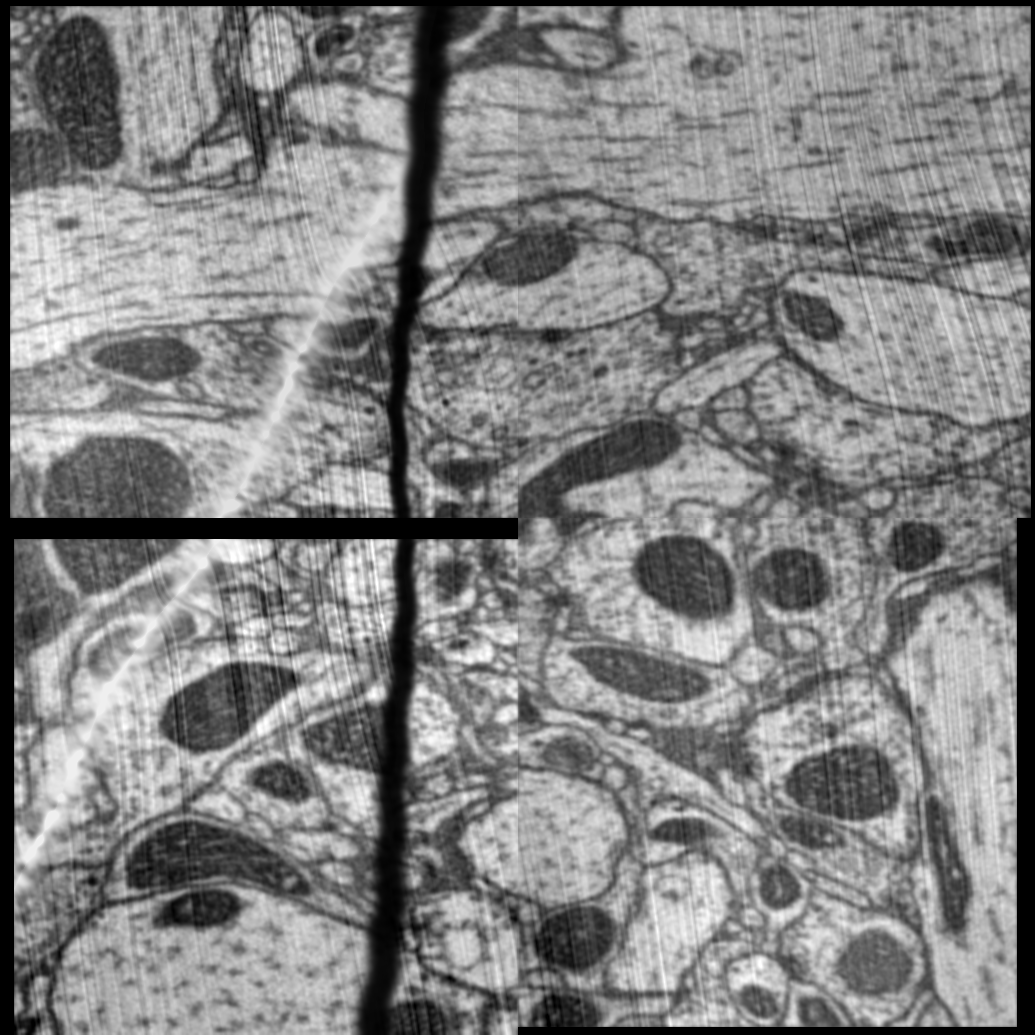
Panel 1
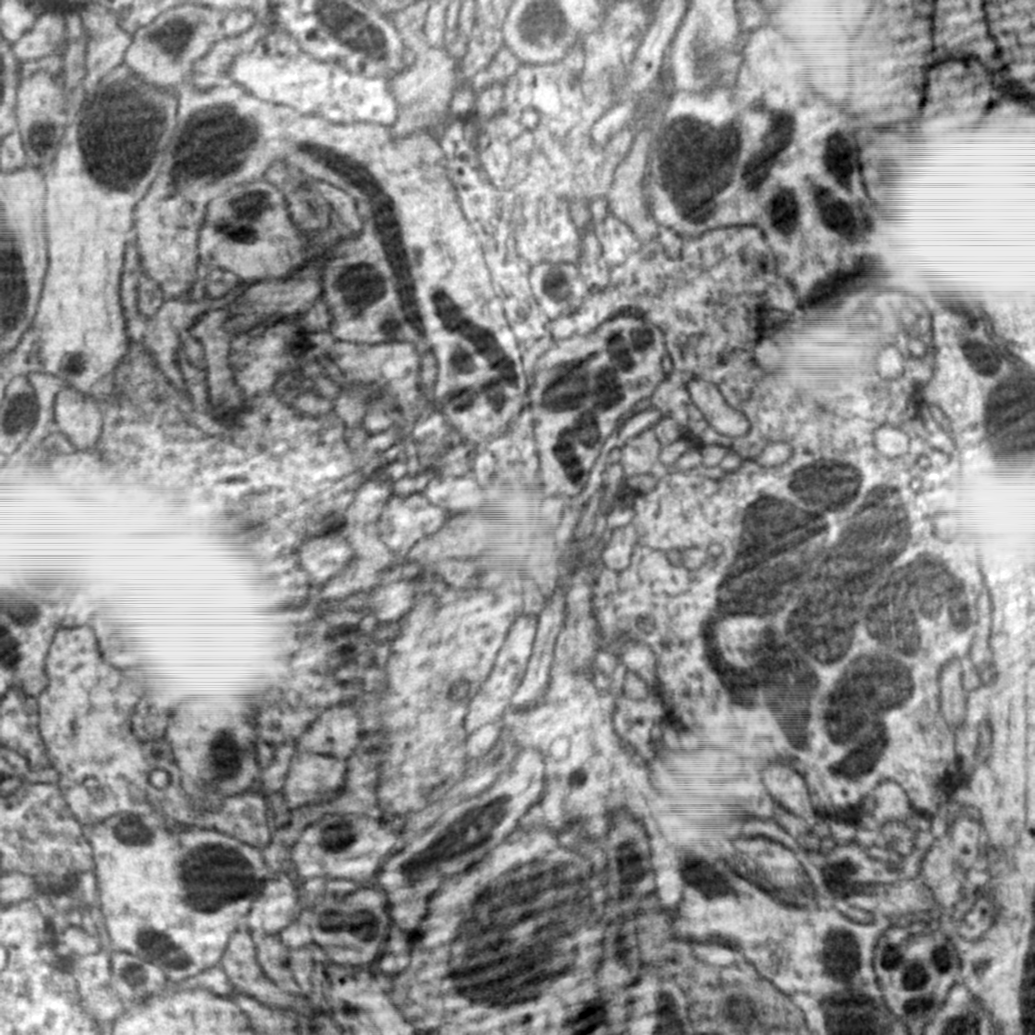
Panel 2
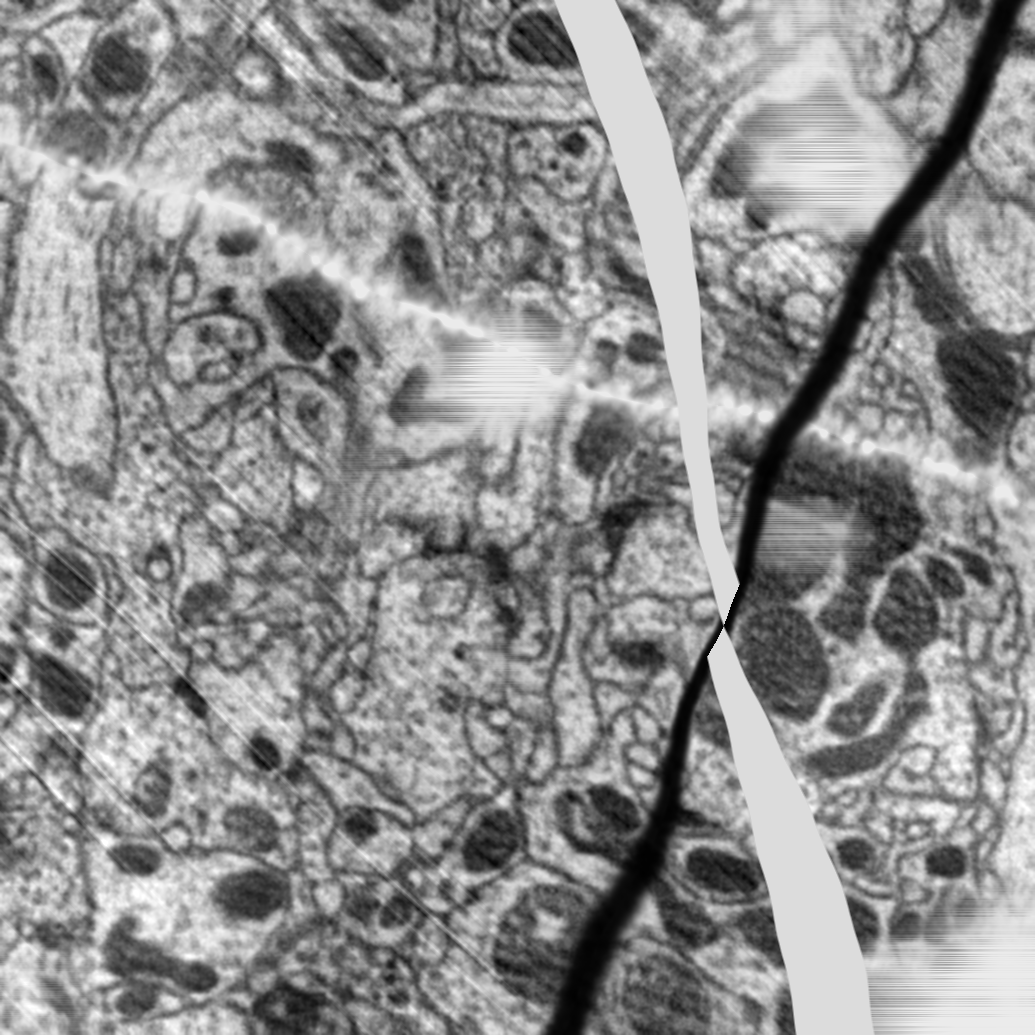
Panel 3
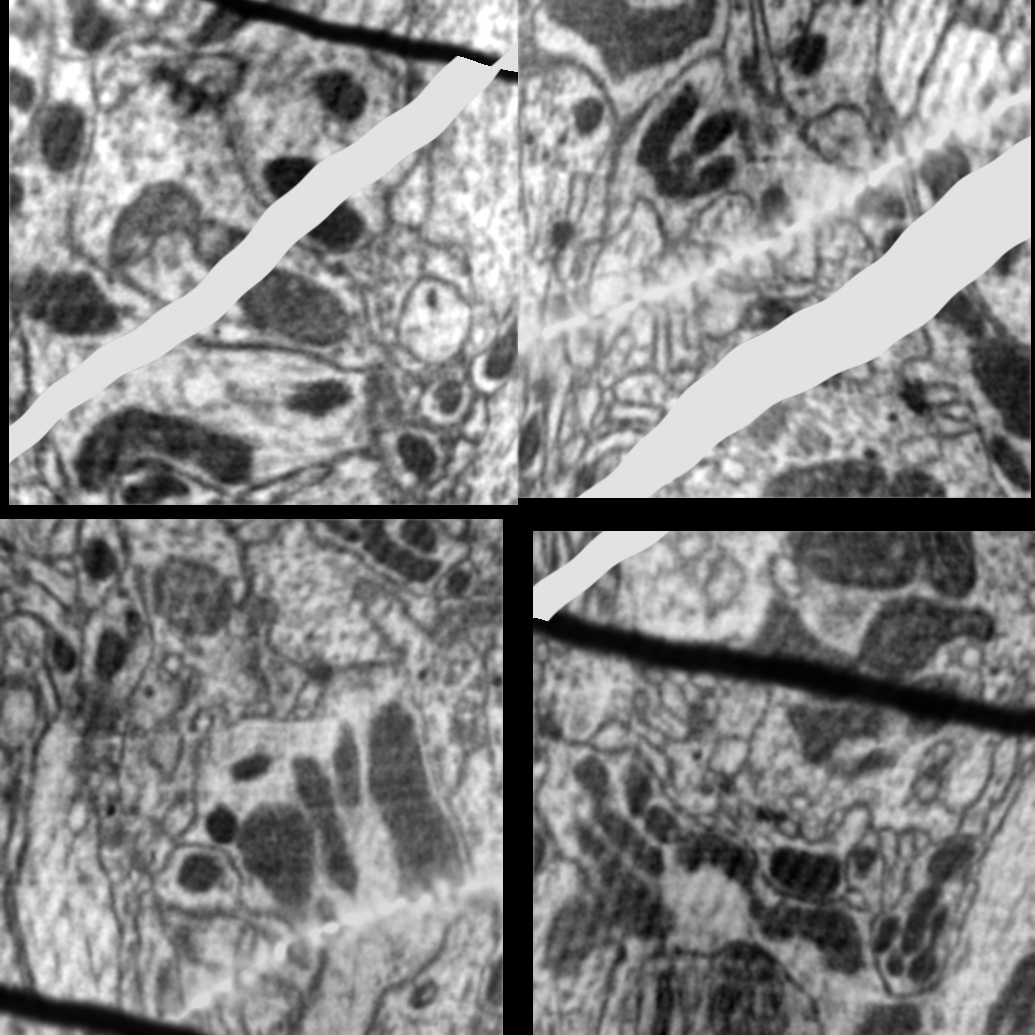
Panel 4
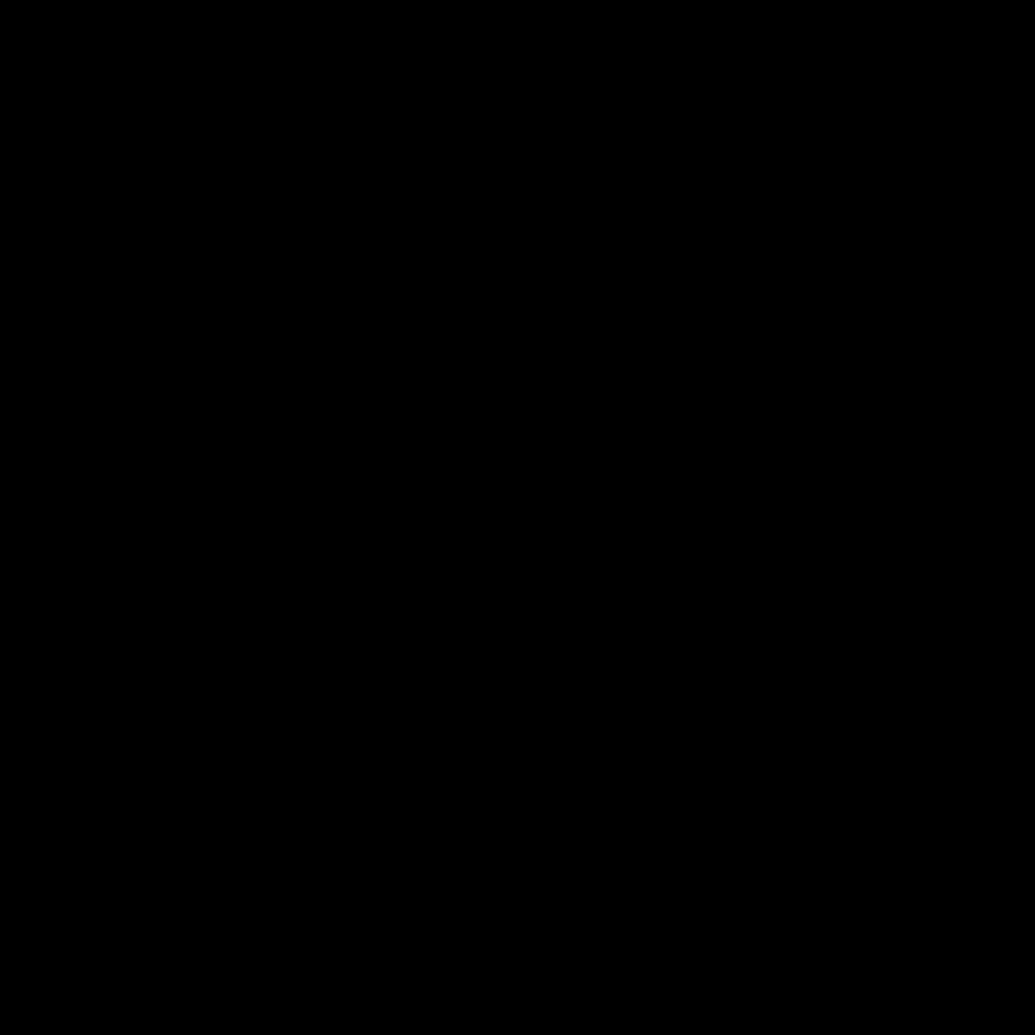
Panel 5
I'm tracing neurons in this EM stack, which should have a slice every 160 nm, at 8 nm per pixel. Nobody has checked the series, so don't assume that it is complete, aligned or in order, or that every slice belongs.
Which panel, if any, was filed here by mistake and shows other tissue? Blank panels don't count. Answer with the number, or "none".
1

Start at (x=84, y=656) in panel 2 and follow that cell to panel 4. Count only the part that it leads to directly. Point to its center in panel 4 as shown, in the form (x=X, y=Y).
(x=153, y=197)

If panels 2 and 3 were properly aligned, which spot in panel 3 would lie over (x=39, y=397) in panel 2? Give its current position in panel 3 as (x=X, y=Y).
(x=13, y=406)

